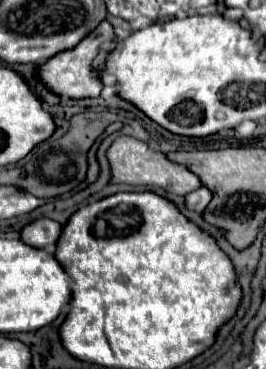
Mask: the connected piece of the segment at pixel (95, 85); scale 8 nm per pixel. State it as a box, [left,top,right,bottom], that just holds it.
[39,20,115,98]

